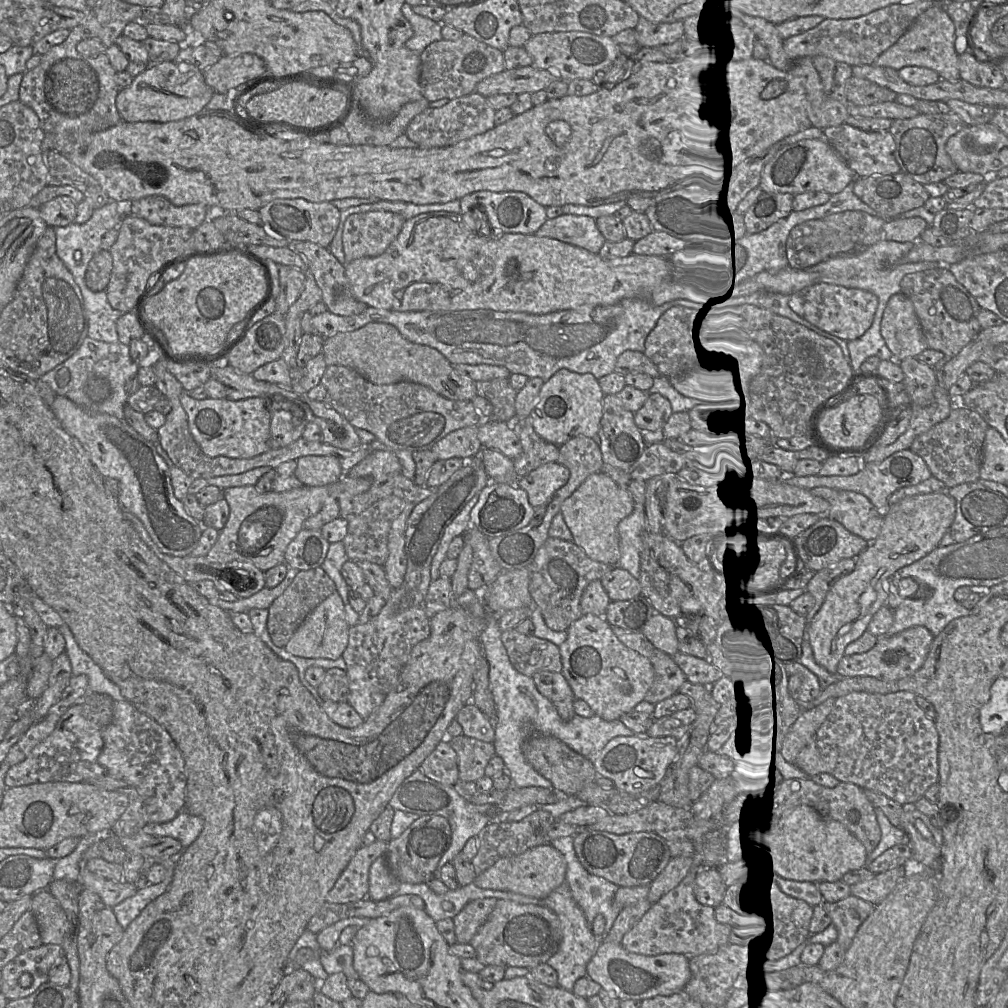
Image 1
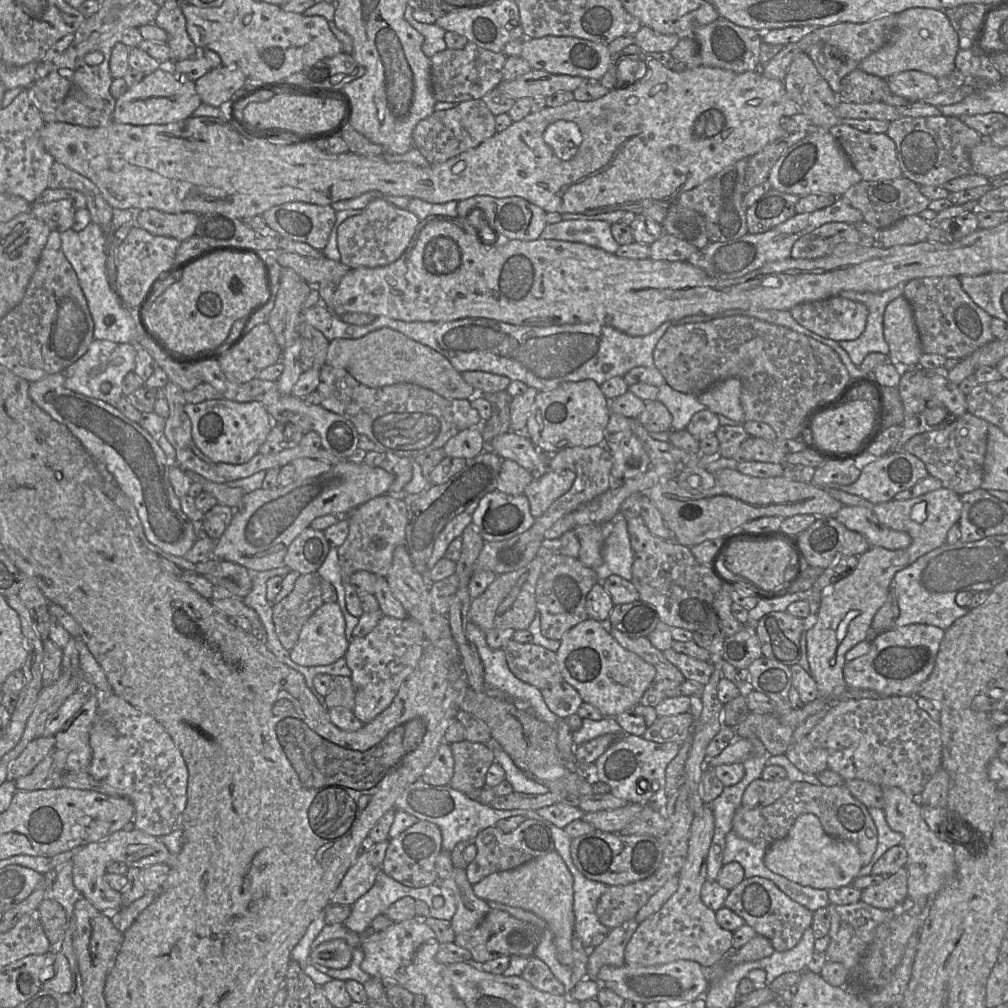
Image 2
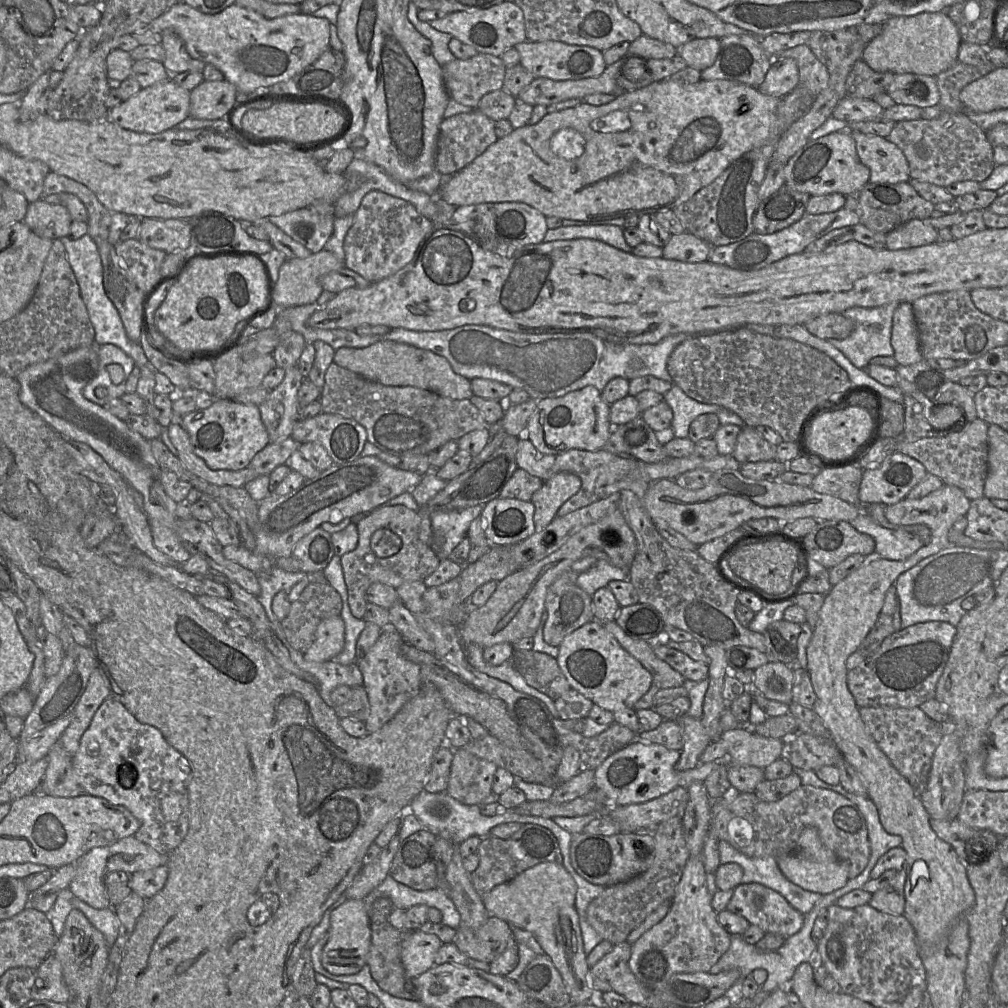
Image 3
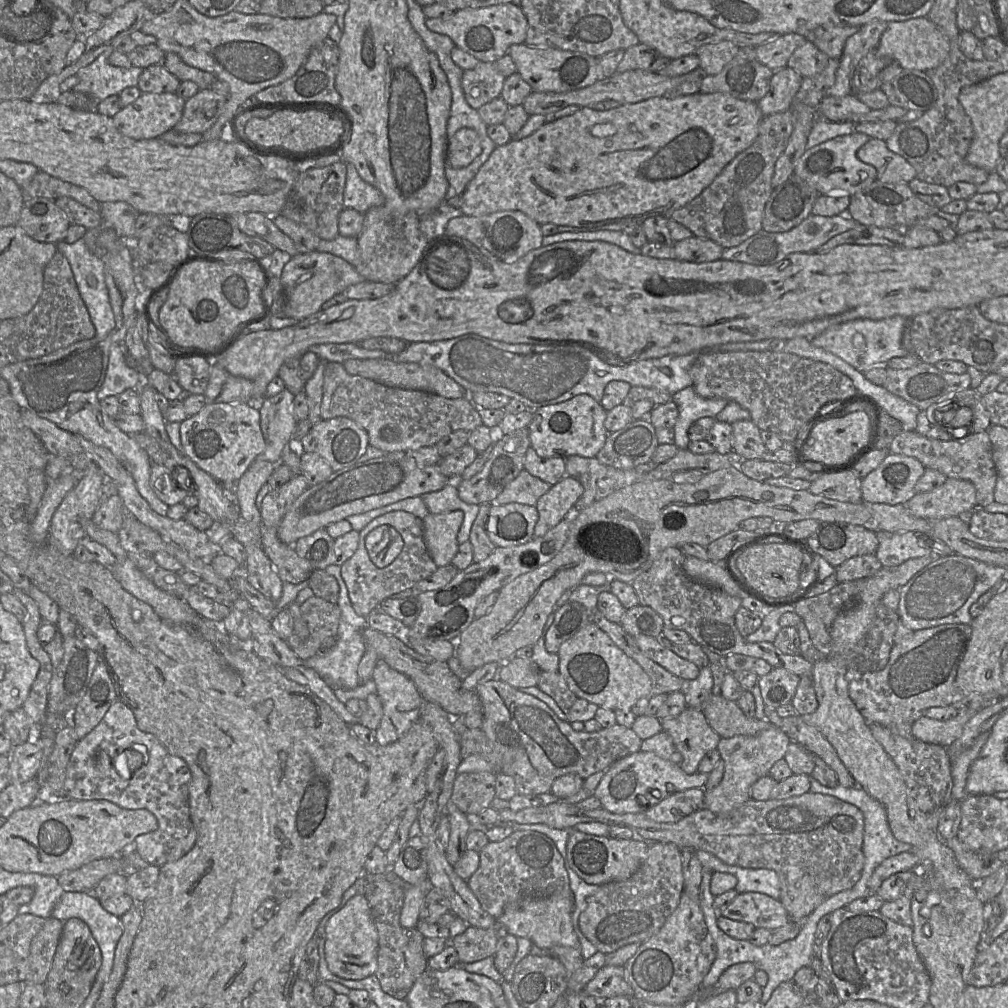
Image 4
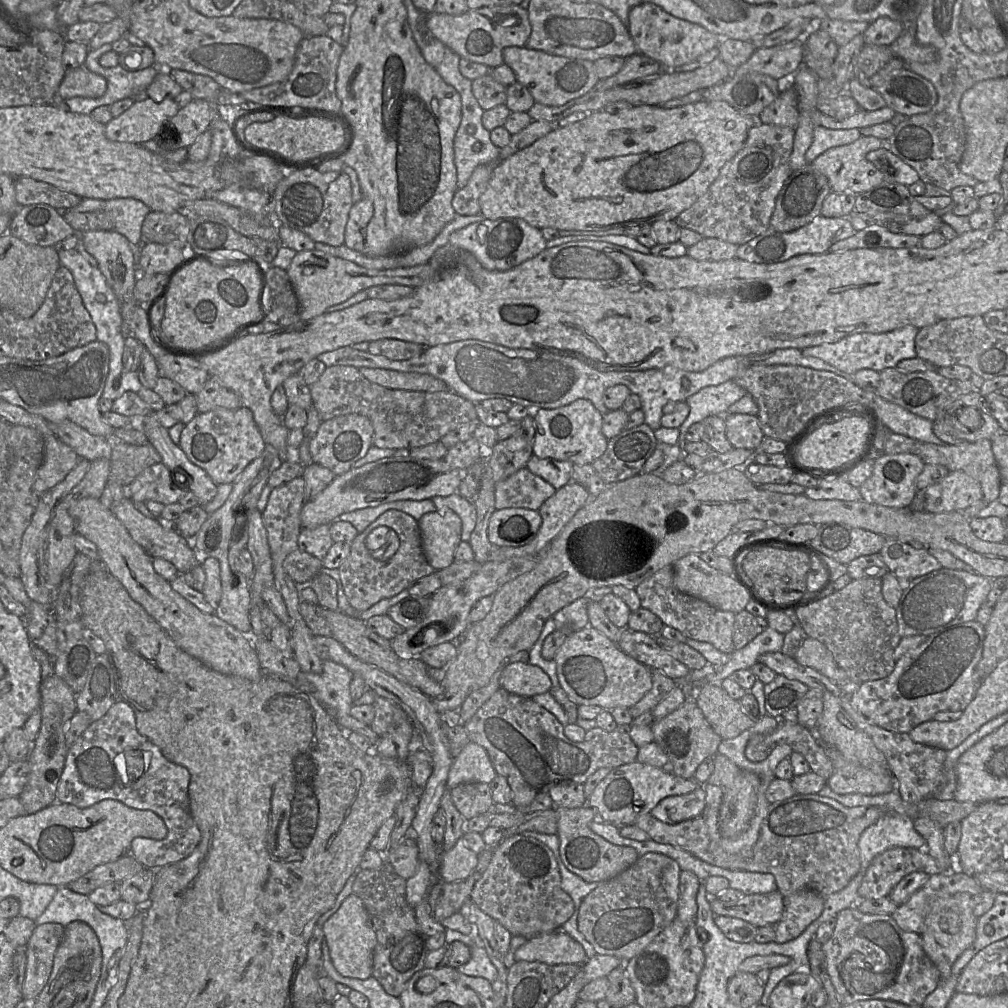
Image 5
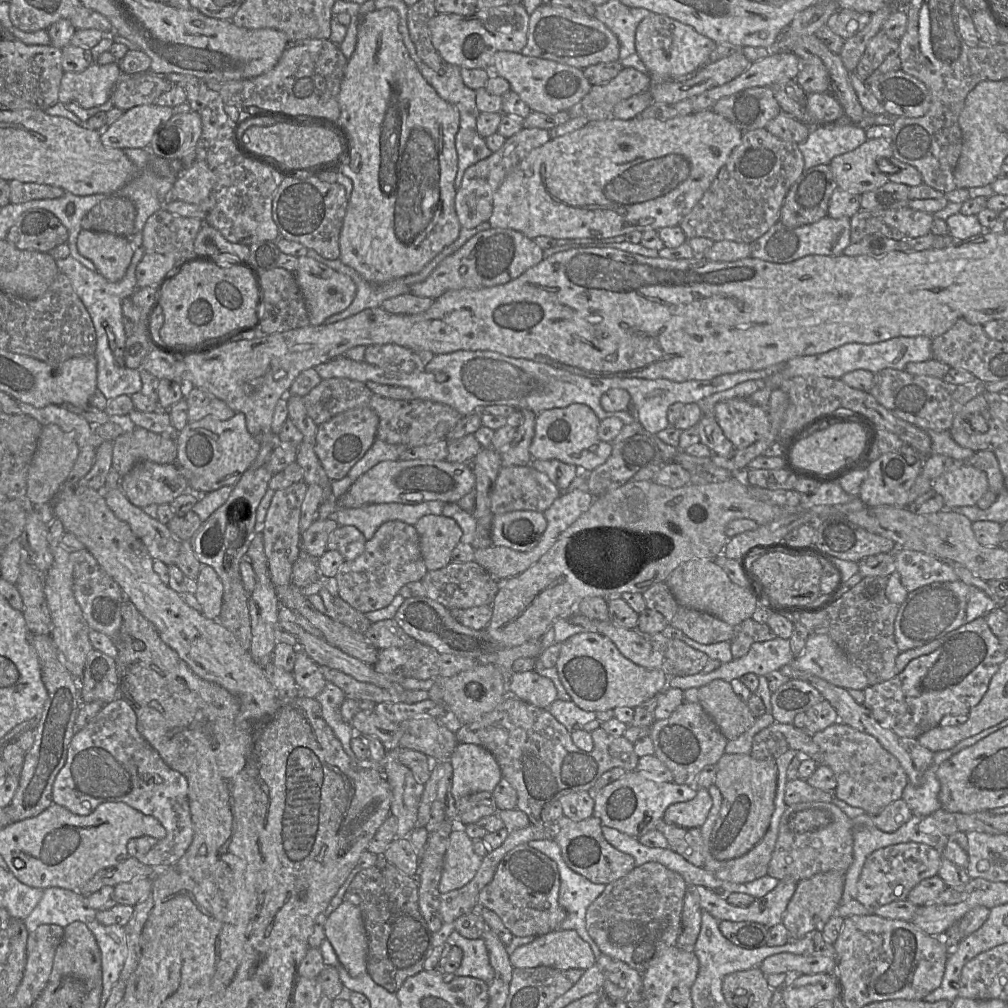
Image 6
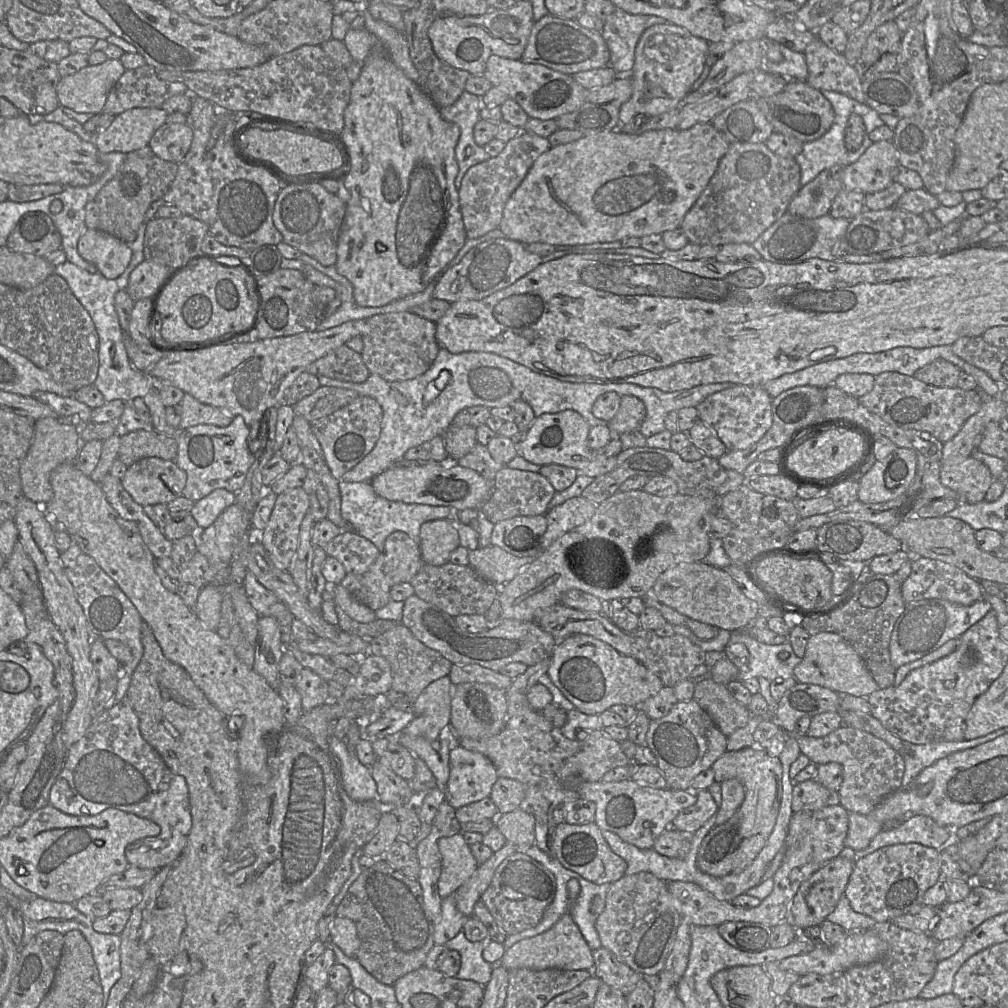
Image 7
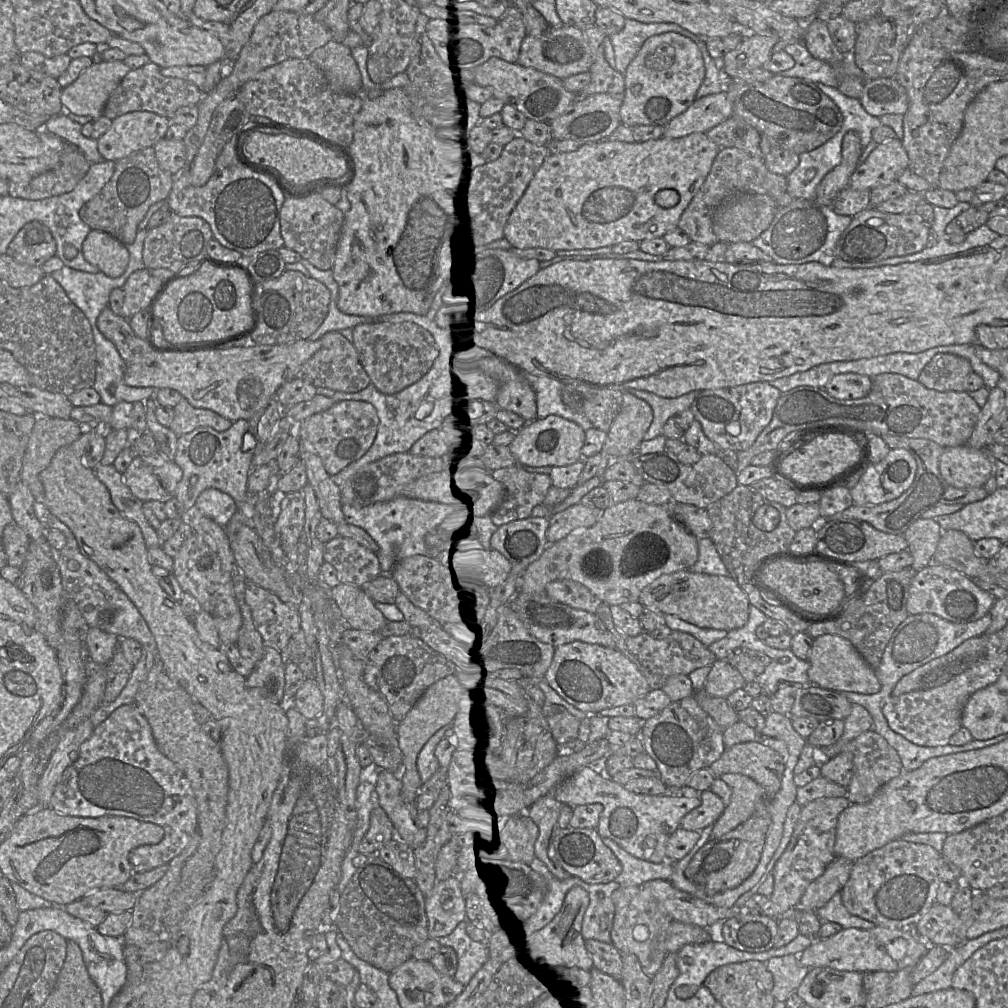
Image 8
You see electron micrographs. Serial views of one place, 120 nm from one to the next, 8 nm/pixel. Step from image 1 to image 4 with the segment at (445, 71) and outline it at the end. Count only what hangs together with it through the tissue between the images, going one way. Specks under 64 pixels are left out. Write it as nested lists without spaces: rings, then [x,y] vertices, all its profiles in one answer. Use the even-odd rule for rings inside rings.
[[[479,61],[469,70],[464,70],[461,78],[466,102],[474,109],[501,96],[504,77],[492,62]]]

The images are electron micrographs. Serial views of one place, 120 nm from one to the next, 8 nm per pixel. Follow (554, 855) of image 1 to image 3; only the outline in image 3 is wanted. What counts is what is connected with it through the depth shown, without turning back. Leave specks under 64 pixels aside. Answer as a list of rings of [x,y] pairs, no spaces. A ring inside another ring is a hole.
[[[543,862],[494,887],[482,897],[482,902],[489,917],[497,917],[534,935],[559,971],[572,1004],[592,1002],[598,1006],[600,995],[590,985],[590,967],[575,907],[576,891],[575,881],[562,864]]]

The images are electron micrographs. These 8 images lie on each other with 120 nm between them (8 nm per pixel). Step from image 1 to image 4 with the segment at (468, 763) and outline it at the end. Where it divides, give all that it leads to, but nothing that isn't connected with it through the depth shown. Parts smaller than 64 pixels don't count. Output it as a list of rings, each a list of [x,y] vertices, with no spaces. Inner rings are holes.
[[[490,772],[457,774],[450,797],[451,803],[467,816],[476,816],[489,808],[496,797],[496,774]]]

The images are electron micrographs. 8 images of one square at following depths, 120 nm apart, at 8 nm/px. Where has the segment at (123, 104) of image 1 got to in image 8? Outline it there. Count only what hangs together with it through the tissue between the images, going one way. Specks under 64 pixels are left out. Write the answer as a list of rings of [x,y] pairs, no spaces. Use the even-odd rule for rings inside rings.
[[[136,111],[112,120],[110,128],[97,140],[104,160],[118,161],[165,137],[171,121],[153,112]]]

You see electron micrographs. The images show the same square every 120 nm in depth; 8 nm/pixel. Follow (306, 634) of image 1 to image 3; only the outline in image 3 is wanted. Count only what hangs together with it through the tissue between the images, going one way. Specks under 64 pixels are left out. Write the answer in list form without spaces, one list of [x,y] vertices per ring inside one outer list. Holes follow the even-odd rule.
[[[341,615],[323,620],[315,634],[315,639],[304,653],[304,659],[324,662],[334,659],[344,647],[345,623]]]

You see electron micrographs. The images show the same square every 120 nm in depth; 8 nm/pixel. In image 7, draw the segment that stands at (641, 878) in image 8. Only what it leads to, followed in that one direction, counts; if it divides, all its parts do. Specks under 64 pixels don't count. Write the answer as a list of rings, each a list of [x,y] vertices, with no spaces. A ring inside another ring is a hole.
[[[610,831],[601,833],[610,849],[626,861],[625,875],[649,872],[664,881],[692,882],[693,876],[684,859],[663,856],[653,848],[640,849]]]

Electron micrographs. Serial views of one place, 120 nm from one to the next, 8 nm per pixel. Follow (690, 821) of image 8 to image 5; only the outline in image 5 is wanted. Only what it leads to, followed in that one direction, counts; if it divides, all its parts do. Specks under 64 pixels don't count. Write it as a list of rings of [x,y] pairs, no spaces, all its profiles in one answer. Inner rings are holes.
[[[700,786],[688,794],[668,796],[651,811],[651,815],[669,824],[703,816],[706,796],[704,786]]]

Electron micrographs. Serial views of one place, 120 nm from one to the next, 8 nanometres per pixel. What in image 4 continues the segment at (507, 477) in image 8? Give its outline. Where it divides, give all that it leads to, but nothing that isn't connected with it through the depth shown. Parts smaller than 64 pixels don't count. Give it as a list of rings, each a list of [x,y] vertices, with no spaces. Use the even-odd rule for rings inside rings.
[[[522,470],[496,497],[493,503],[498,505],[520,503],[536,507],[539,498],[544,495],[550,487],[551,485],[549,483],[532,476],[526,470]]]

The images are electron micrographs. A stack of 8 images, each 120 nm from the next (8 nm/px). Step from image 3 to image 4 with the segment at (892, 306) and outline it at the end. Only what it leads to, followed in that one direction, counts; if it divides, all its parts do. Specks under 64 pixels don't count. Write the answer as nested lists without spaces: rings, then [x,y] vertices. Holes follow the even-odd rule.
[[[900,315],[881,320],[855,319],[832,326],[811,339],[811,342],[814,346],[838,356],[863,373],[872,367],[885,366],[891,358],[908,355],[902,346],[902,335],[908,321],[910,320]]]

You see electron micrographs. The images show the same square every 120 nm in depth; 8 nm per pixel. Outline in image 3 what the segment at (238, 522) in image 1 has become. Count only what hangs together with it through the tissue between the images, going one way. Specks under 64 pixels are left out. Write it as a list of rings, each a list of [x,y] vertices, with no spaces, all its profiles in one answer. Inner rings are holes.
[[[376,456],[358,457],[353,461],[336,464],[305,479],[300,487],[286,495],[270,493],[258,502],[258,531],[254,534],[256,547],[250,551],[242,545],[222,548],[222,555],[244,568],[259,574],[263,572],[264,557],[289,557],[295,544],[305,535],[320,527],[324,522],[337,524],[344,518],[359,513],[369,513],[392,498],[410,492],[422,480],[416,472],[392,467]]]

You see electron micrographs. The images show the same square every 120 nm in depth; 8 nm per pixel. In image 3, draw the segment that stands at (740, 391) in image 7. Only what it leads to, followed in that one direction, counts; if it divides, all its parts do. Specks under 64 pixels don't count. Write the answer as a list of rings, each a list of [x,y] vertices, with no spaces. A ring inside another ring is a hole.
[[[744,425],[738,434],[732,458],[739,464],[770,461],[775,458],[775,446],[765,440],[755,428]]]

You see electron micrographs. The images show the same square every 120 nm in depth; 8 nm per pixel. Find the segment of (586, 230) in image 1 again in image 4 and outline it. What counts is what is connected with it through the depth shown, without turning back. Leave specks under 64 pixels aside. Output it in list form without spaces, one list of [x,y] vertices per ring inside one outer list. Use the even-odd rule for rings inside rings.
[[[598,230],[589,232],[559,232],[554,235],[543,236],[542,246],[548,246],[557,242],[563,242],[567,240],[599,240],[615,244],[633,254],[641,254],[640,248],[632,244],[629,239],[629,235],[627,235],[623,231],[611,230]]]

